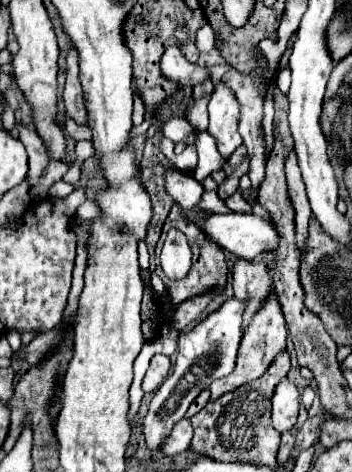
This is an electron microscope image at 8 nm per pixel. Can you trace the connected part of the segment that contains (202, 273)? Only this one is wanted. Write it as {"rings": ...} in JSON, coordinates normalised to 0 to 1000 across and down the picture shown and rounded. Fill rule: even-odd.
{"rings":[[[491,432],[486,449],[480,449],[480,458],[474,458],[474,466],[469,466],[457,500],[440,528],[449,564],[446,574],[440,574],[443,581],[452,585],[460,583],[457,570],[452,568],[452,542],[480,483],[503,483],[503,487],[514,487],[514,492],[531,500],[537,521],[543,521],[543,534],[548,534],[548,559],[543,559],[543,572],[537,572],[537,581],[531,581],[520,593],[509,593],[509,597],[480,597],[474,589],[463,589],[469,610],[474,610],[474,619],[480,619],[480,631],[486,631],[486,644],[491,644],[497,653],[509,653],[509,644],[514,644],[520,636],[537,636],[537,631],[548,631],[548,627],[571,627],[571,619],[594,619],[594,610],[639,614],[639,602],[645,602],[645,555],[639,555],[634,530],[628,530],[622,521],[599,517],[599,513],[582,504],[582,496],[571,492],[571,483],[565,483],[560,475],[548,475],[537,462],[526,462],[526,453],[514,449],[514,441],[509,441],[503,432]]]}

